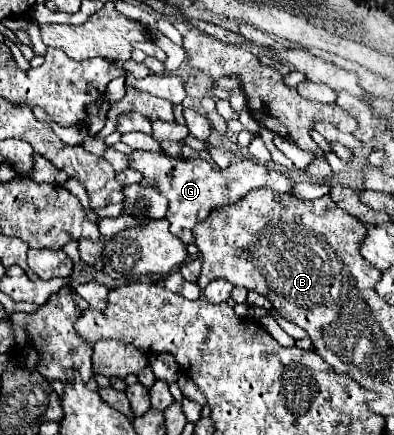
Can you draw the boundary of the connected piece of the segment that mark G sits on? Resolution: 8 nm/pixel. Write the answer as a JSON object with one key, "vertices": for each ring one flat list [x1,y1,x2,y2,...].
{"vertices":[[132,152,128,154,128,166,142,174,142,184,152,186,156,192,168,198,166,220,170,222,170,232,184,244,194,242,194,234,190,234,194,224,202,222,202,218,216,210,216,206,238,202,244,198,244,194,248,194,248,190,256,190,260,186,268,186,276,190,276,194,286,194,292,188,292,182,284,174,252,160,238,160,226,170,214,172,204,160,174,160,166,158,160,152]]}

